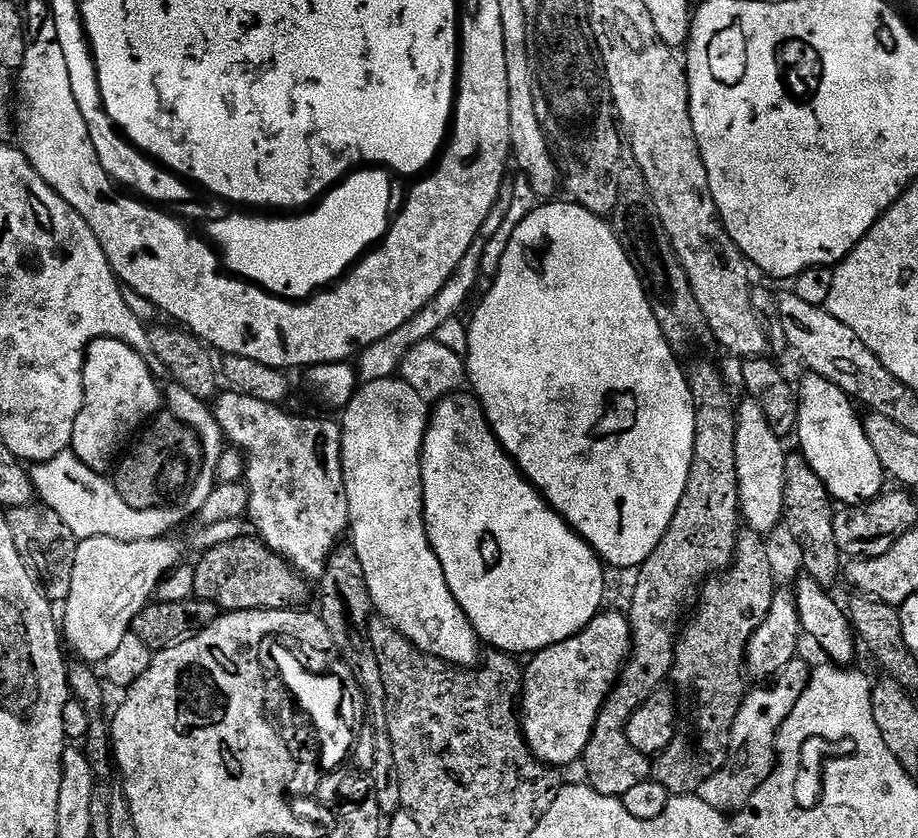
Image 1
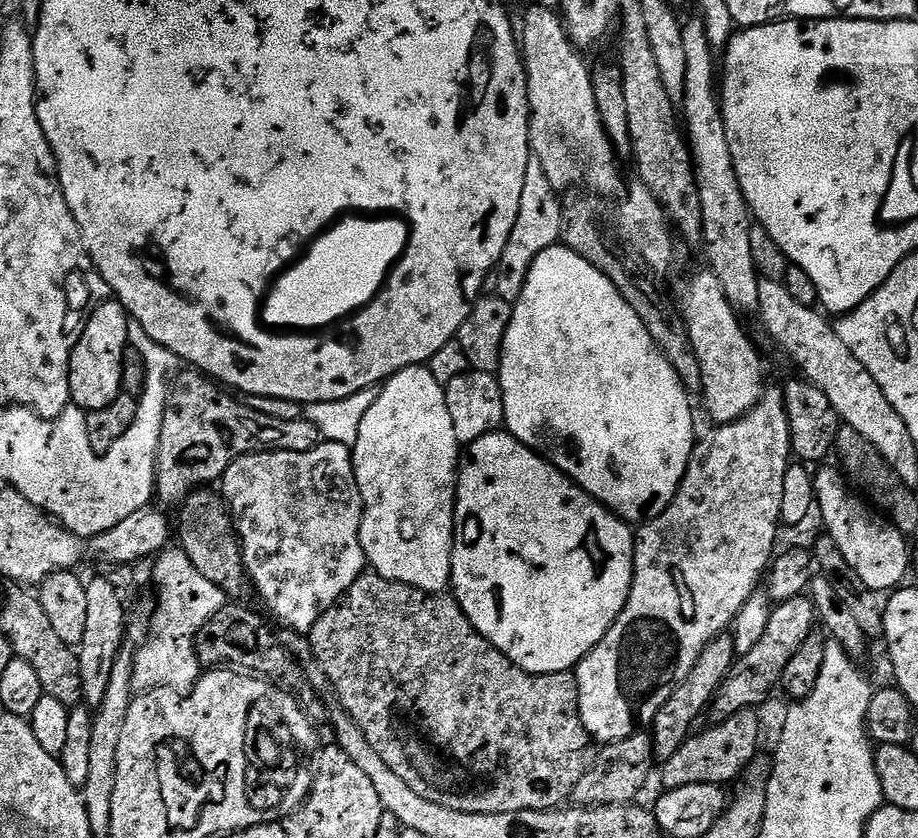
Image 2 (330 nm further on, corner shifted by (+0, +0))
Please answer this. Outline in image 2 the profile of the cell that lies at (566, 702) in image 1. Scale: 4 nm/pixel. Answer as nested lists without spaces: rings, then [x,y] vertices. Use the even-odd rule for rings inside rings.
[[[765,387],[764,392],[760,395],[760,401],[747,414],[740,417],[739,420],[732,420],[728,424],[712,426],[712,429],[705,436],[703,433],[697,439],[696,447],[692,449],[692,456],[688,459],[686,474],[682,478],[679,490],[676,491],[674,502],[670,502],[670,506],[666,506],[666,510],[662,515],[652,516],[639,529],[641,532],[637,531],[635,533],[636,553],[632,559],[632,589],[622,614],[618,614],[616,620],[610,626],[610,630],[602,638],[602,642],[598,642],[598,646],[594,646],[594,650],[590,650],[588,655],[574,669],[576,685],[580,691],[578,697],[580,698],[580,709],[582,710],[582,726],[597,745],[612,744],[616,740],[631,736],[637,724],[636,716],[632,713],[632,700],[628,696],[634,695],[636,688],[640,692],[650,691],[652,684],[658,683],[663,678],[664,671],[667,670],[668,663],[671,660],[673,681],[679,682],[687,678],[690,670],[694,670],[702,650],[706,650],[706,646],[710,641],[716,639],[731,625],[745,602],[761,587],[762,581],[765,579],[774,559],[772,547],[776,544],[776,527],[780,528],[782,524],[780,511],[782,510],[783,482],[792,459],[790,426],[788,425],[788,415],[784,406],[784,393],[779,387]]]

